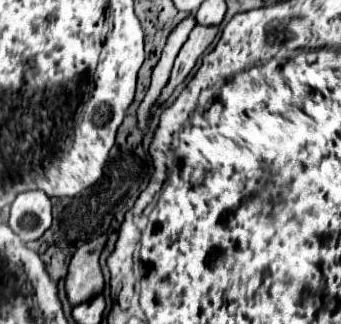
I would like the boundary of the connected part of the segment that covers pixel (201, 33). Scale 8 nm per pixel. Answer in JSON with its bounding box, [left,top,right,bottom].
[152,25,218,111]

